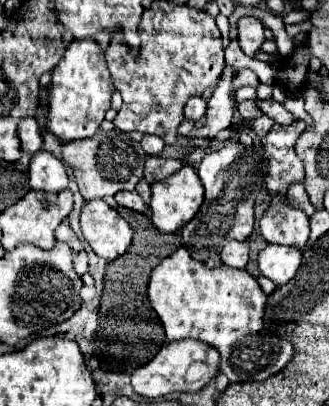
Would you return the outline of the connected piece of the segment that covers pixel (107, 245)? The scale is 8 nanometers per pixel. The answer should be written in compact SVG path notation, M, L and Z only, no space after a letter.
M99 198L83 204L79 226L91 250L107 262L125 254L133 238L131 226Z

